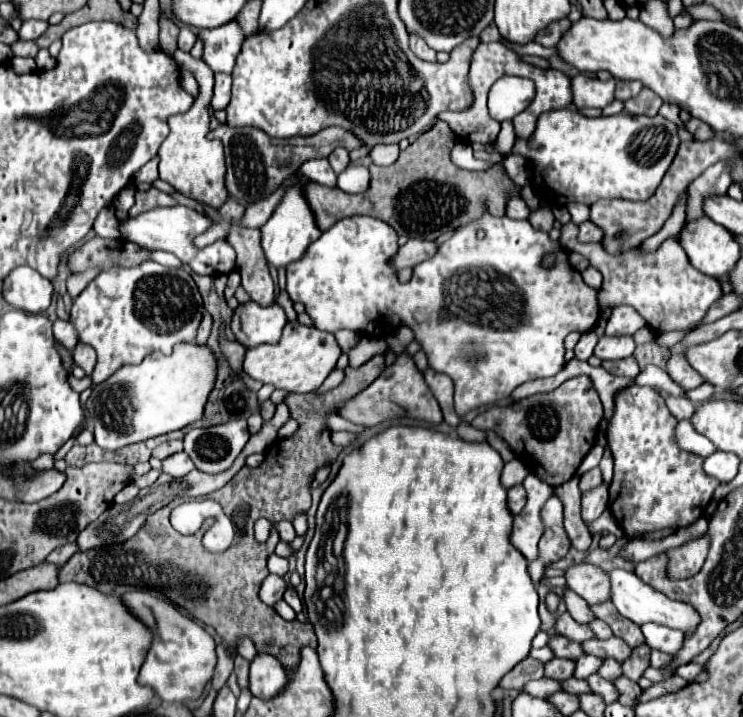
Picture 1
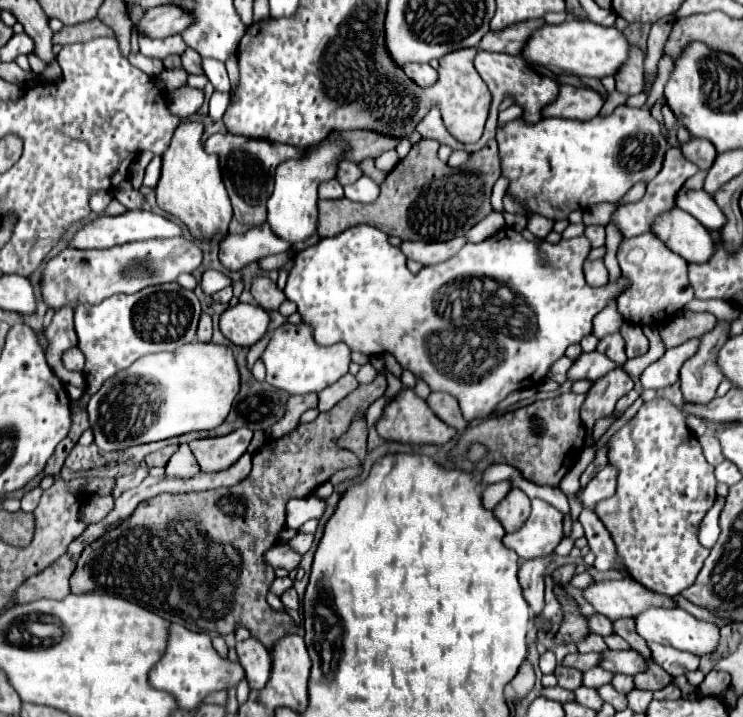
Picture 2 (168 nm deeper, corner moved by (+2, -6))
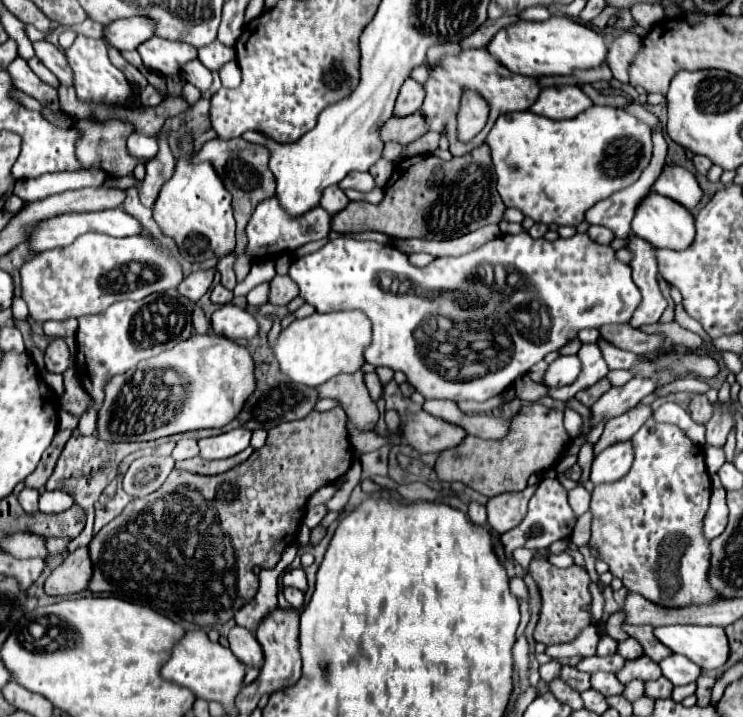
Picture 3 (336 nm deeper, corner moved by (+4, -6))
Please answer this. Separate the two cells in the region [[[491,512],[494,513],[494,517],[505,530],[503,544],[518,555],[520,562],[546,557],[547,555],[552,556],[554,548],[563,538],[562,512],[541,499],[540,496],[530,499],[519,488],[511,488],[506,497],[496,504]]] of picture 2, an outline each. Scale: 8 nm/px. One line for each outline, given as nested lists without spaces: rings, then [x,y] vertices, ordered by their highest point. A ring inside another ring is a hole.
[[[511,488],[506,497],[496,504],[491,512],[504,528],[505,533],[511,533],[520,529],[525,520],[530,517],[531,499],[519,488]]]
[[[540,496],[531,499],[530,517],[525,520],[524,525],[521,525],[520,529],[516,529],[511,533],[505,533],[505,536],[503,536],[503,544],[507,548],[511,548],[518,555],[520,562],[546,557],[547,555],[552,556],[554,548],[558,546],[563,538],[562,520],[562,512],[544,501],[544,499],[541,499]]]

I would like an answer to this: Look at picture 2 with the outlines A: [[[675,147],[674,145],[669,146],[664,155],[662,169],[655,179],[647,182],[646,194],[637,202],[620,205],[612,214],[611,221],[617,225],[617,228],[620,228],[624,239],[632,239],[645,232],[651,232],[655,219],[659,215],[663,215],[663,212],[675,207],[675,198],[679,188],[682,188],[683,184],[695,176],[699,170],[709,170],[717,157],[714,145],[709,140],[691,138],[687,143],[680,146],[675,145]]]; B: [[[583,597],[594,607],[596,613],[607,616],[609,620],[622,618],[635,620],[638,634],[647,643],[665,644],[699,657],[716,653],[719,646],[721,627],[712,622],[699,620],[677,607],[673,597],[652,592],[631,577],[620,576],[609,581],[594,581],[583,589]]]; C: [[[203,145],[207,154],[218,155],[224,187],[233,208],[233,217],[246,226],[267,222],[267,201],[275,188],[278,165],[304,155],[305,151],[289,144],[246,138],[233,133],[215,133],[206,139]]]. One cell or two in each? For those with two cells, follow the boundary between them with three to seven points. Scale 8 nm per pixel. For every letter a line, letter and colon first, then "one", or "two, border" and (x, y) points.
A: two, border (680, 146), (681, 153), (699, 169)
B: two, border (676, 607), (648, 607), (633, 619)
C: one

